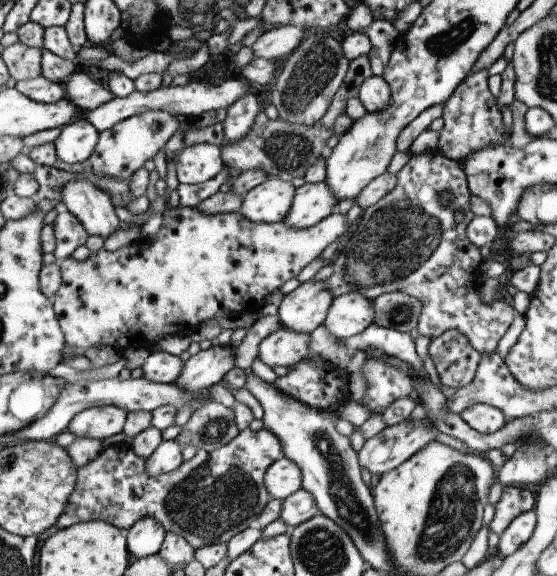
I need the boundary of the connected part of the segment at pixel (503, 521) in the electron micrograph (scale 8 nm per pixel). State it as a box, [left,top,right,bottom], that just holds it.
[488,487,534,536]

